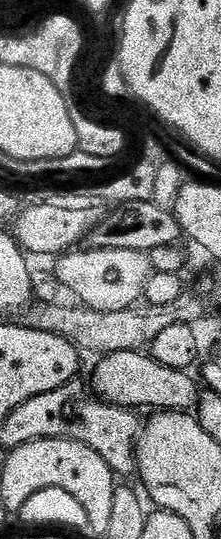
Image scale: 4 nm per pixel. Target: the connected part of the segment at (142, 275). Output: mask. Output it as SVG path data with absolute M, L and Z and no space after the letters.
M93 250L69 252L57 257L56 278L73 294L79 305L98 312L118 312L137 305L144 298L148 277L154 273L147 254L133 250Z

